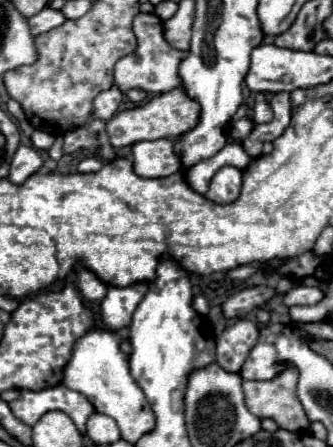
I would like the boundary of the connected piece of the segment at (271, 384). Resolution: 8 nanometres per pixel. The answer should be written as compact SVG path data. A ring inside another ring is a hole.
M287 365L277 377L269 381L243 381L243 391L245 391L245 403L247 409L257 415L259 419L273 419L281 429L285 431L307 431L309 429L309 419L305 417L305 411L301 409L301 403L297 399L297 367Z

